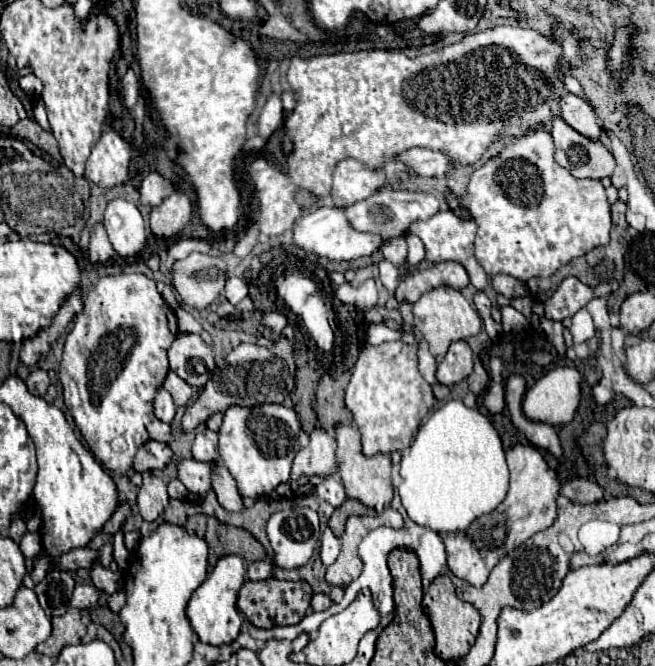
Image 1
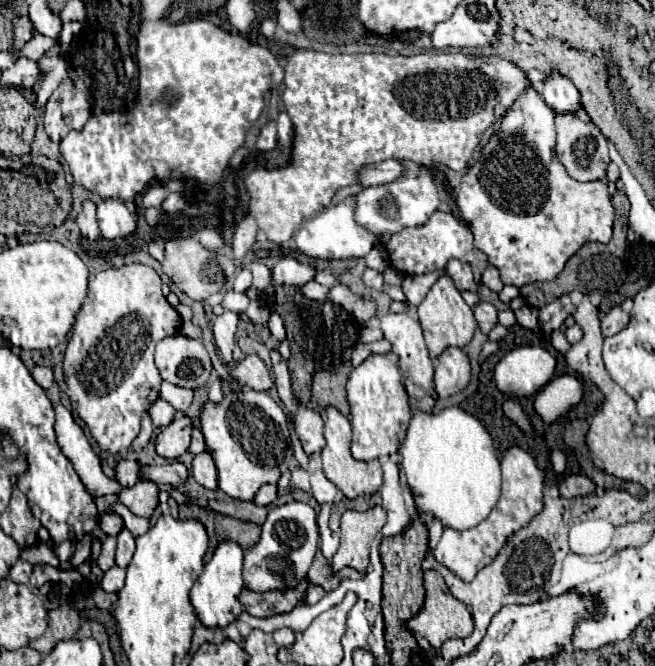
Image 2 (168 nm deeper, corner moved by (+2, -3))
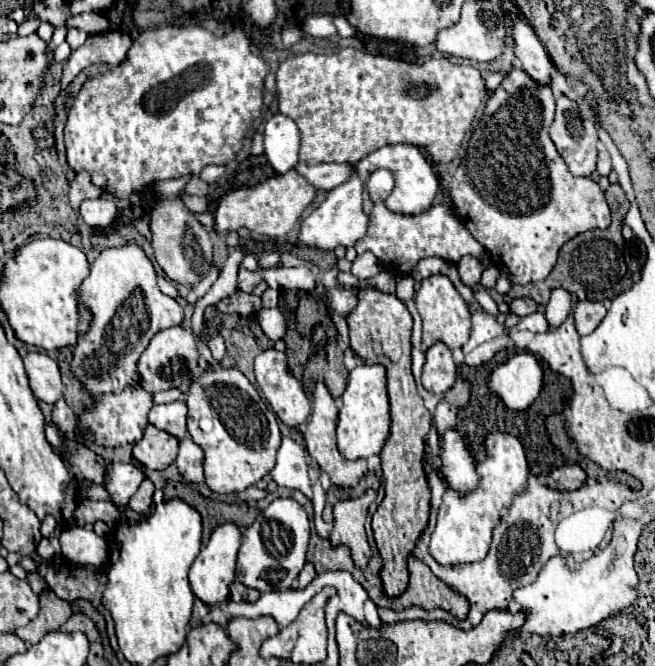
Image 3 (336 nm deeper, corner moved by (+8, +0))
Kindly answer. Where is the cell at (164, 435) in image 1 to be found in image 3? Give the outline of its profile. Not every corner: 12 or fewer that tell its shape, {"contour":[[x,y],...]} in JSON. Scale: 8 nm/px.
{"contour":[[140,385],[102,395],[78,417],[100,445],[136,443],[152,395]]}

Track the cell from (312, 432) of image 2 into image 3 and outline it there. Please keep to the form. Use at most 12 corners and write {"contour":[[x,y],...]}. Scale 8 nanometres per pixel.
{"contour":[[262,351],[256,381],[274,413],[302,429],[312,403],[288,371],[286,355]]}

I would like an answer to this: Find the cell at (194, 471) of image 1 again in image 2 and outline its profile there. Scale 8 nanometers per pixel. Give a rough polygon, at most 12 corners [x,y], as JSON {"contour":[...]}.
{"contour":[[180,462],[142,466],[140,480],[184,484],[188,470]]}

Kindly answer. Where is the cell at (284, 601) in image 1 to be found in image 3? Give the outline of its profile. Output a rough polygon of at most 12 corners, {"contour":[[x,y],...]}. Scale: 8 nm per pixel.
{"contour":[[240,581],[230,585],[232,601],[258,601],[256,589],[242,585]]}

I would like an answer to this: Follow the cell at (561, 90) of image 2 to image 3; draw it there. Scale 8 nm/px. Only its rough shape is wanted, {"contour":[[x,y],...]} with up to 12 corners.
{"contour":[[522,19],[514,23],[514,51],[538,85],[550,85],[552,59]]}

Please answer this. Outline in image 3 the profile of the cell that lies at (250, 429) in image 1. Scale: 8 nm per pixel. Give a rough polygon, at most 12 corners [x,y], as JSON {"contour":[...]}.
{"contour":[[238,369],[186,391],[206,485],[232,495],[274,467],[276,415]]}

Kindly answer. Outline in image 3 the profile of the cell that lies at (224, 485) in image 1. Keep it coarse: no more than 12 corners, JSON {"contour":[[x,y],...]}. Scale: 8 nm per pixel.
{"contour":[[190,437],[180,441],[176,465],[188,483],[204,481],[204,453]]}

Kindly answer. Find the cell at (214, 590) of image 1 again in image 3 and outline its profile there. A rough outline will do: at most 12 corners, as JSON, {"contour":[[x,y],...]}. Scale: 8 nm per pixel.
{"contour":[[214,529],[190,569],[192,593],[224,603],[236,575],[240,529]]}

